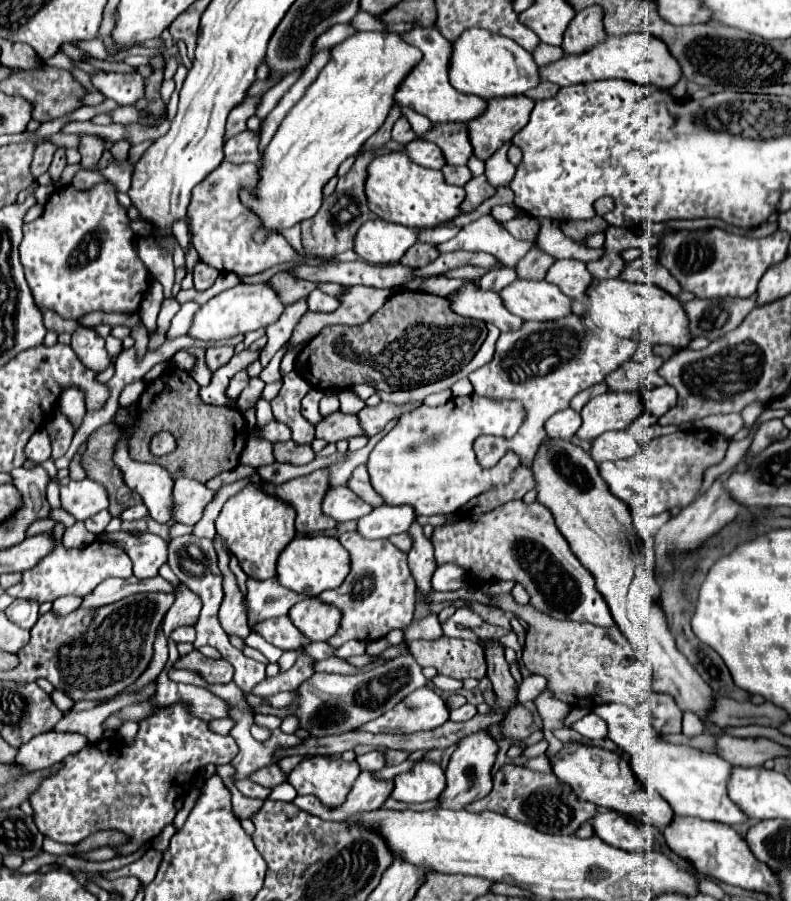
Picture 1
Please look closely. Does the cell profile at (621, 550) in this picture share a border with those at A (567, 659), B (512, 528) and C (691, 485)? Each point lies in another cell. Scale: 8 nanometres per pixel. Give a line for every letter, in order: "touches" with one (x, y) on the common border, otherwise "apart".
A: touches (626, 639)
B: touches (578, 560)
C: touches (610, 490)

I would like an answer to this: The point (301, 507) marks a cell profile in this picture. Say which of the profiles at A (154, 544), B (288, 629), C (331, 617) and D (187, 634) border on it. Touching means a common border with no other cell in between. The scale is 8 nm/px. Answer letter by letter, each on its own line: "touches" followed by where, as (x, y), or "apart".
A: apart
B: apart
C: apart
D: apart

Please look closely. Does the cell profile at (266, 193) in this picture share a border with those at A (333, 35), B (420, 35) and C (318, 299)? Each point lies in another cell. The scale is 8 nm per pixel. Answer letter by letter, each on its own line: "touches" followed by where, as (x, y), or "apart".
A: touches (343, 39)
B: touches (414, 66)
C: apart

